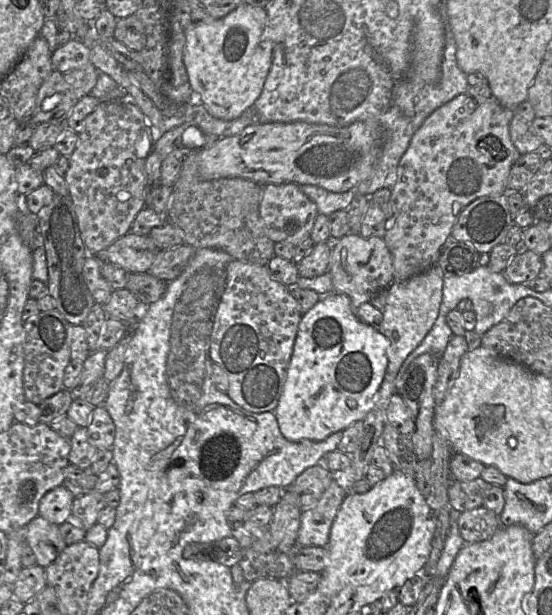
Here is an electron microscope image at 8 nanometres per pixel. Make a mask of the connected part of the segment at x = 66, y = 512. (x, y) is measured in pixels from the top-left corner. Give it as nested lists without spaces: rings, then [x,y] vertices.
[[[63,485],[48,491],[40,500],[38,516],[61,525],[72,517],[74,496]]]

